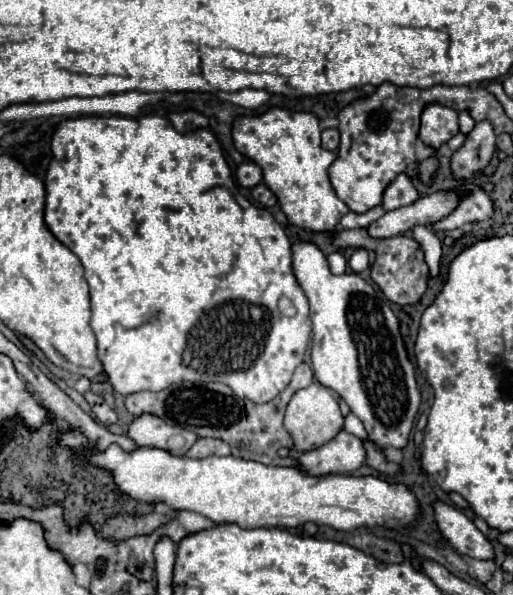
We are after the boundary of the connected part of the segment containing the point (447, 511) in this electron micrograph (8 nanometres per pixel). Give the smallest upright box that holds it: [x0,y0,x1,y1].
[434,502,494,560]

